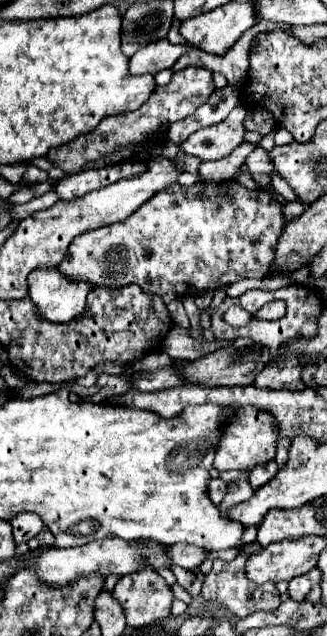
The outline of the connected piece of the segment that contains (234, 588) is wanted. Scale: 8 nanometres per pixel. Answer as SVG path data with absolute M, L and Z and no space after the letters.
M254 541L250 545L246 545L246 549L242 549L242 553L238 553L238 557L234 561L220 561L214 559L210 573L206 575L204 583L202 583L202 597L206 601L214 601L222 607L226 607L234 617L244 619L246 615L252 615L256 611L274 611L280 607L280 593L276 589L274 583L266 583L266 585L254 585L254 581L250 581L246 577L246 561L252 557L252 553L258 553L262 547Z

